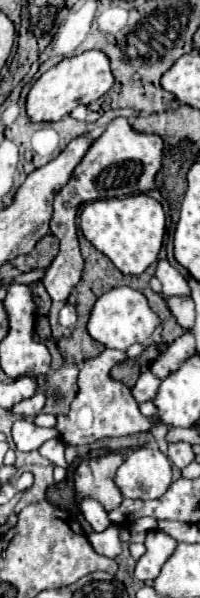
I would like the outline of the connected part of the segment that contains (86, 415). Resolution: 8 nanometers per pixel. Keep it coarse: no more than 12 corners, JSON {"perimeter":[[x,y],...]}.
{"perimeter":[[124,351],[83,362],[69,414],[71,446],[149,432],[131,390],[111,378]]}

